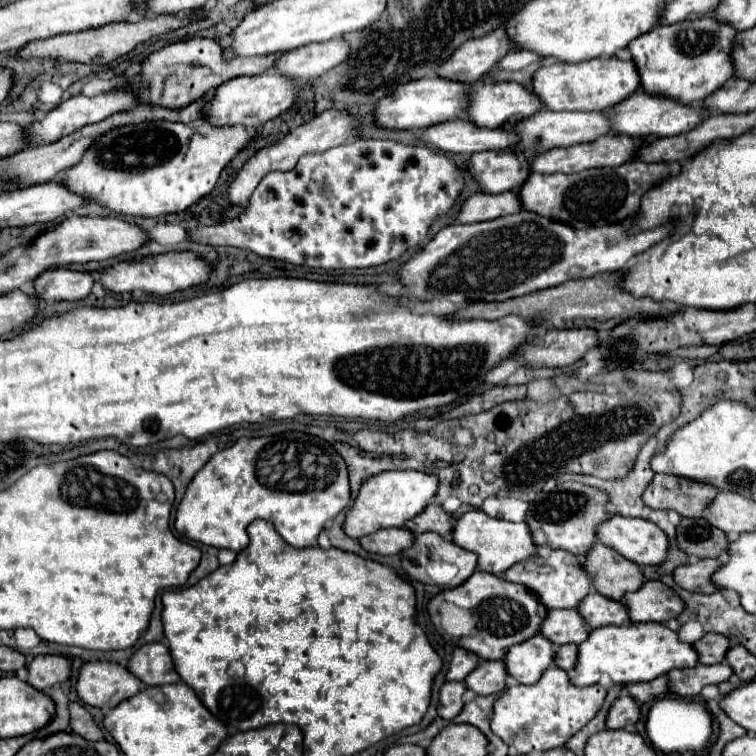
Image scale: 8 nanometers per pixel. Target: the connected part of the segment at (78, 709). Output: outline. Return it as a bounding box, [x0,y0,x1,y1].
[70,702,104,740]

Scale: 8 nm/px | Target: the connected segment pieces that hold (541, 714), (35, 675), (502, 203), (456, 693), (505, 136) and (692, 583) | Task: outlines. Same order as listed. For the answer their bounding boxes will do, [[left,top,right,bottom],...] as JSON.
[[492,666,606,754],[28,656,72,690],[456,192,520,224],[438,682,466,720],[420,120,516,154],[674,560,722,594]]

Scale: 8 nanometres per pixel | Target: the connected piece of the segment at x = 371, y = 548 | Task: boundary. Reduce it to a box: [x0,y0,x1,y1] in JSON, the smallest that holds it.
[360,528,414,556]

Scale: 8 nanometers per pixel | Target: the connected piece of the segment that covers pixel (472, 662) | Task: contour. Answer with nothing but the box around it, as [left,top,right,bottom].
[446,648,480,680]

